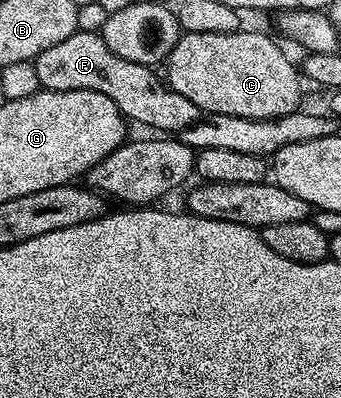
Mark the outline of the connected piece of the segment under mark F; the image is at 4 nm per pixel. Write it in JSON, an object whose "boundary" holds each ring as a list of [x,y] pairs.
{"boundary":[[[79,30],[73,36],[61,40],[61,44],[53,44],[53,48],[45,48],[33,59],[37,70],[37,80],[45,90],[92,90],[101,92],[101,96],[109,96],[113,104],[117,104],[123,117],[132,123],[140,122],[143,126],[152,126],[155,132],[180,132],[189,128],[201,117],[201,111],[195,107],[193,100],[181,96],[181,92],[172,90],[162,77],[155,75],[156,71],[150,66],[133,64],[133,60],[121,60],[117,52],[113,52],[105,44],[99,34],[90,34],[88,30]]]}

